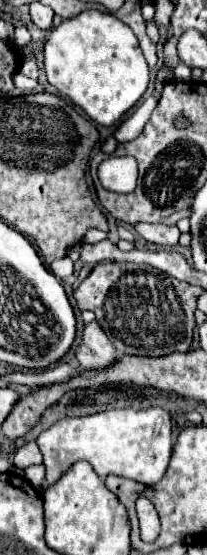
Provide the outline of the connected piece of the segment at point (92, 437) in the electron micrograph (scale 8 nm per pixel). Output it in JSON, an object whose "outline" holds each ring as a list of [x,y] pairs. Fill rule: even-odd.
{"outline":[[[163,408],[105,410],[83,418],[63,418],[39,434],[37,444],[45,458],[47,484],[53,486],[75,462],[87,460],[99,478],[121,476],[155,486],[171,458],[171,416]]]}

